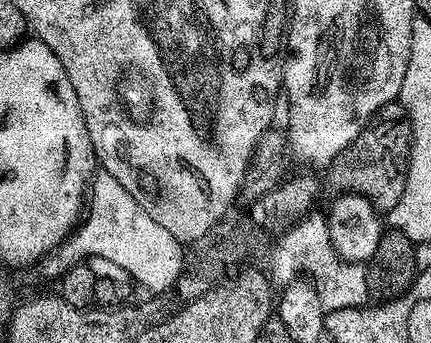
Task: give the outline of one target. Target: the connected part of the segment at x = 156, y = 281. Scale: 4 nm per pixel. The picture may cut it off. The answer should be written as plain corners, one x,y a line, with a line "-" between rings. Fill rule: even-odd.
103,168
97,169
90,179
90,197
86,202
86,213
82,221
77,225
74,233
71,235
70,243
81,254
81,259
92,260
88,258
101,258
104,262
109,262
112,266
117,266
120,270
125,270
142,289
148,290
149,295
163,294
165,290
171,290
175,287
176,281
186,269
184,262
184,250
179,237
175,238
172,230
162,228
158,220
154,220
147,214
134,198
130,196
110,172

